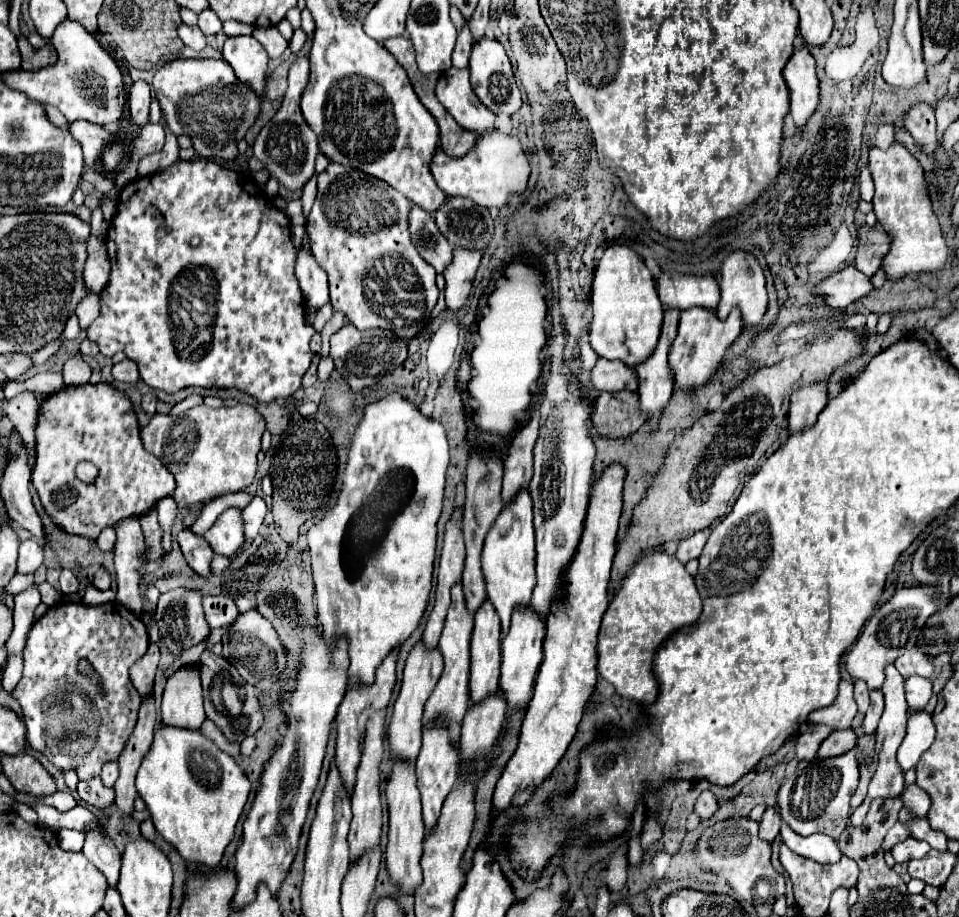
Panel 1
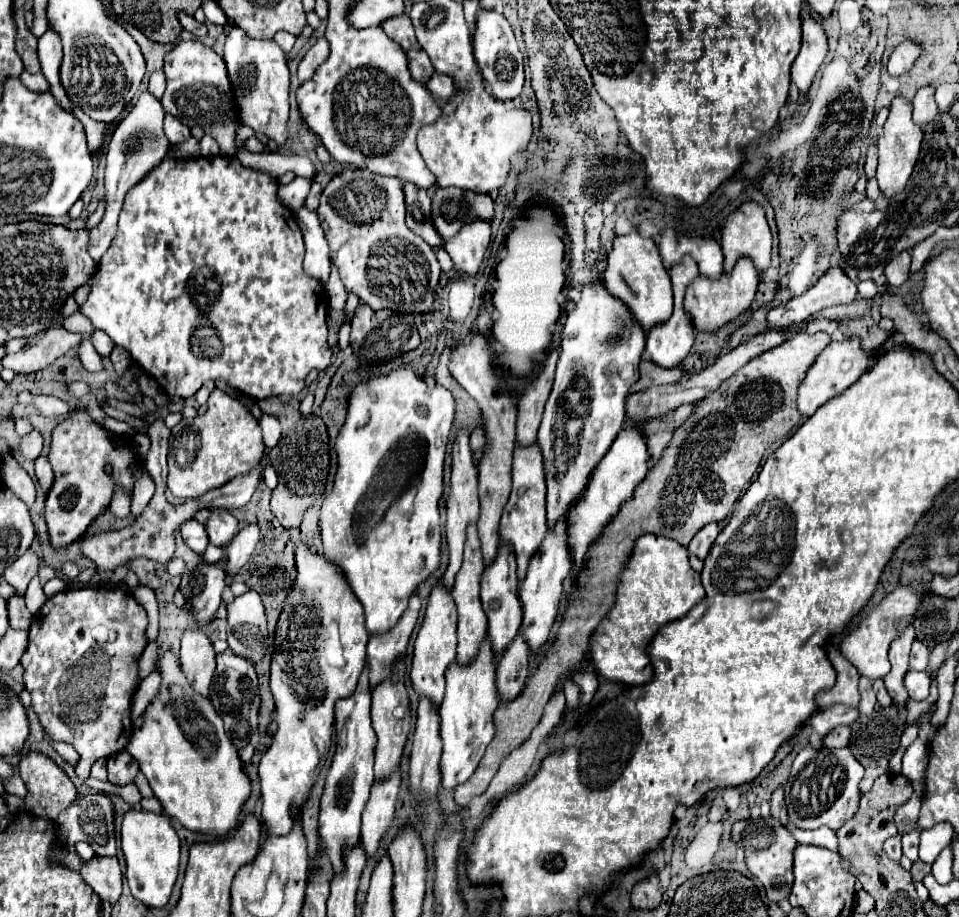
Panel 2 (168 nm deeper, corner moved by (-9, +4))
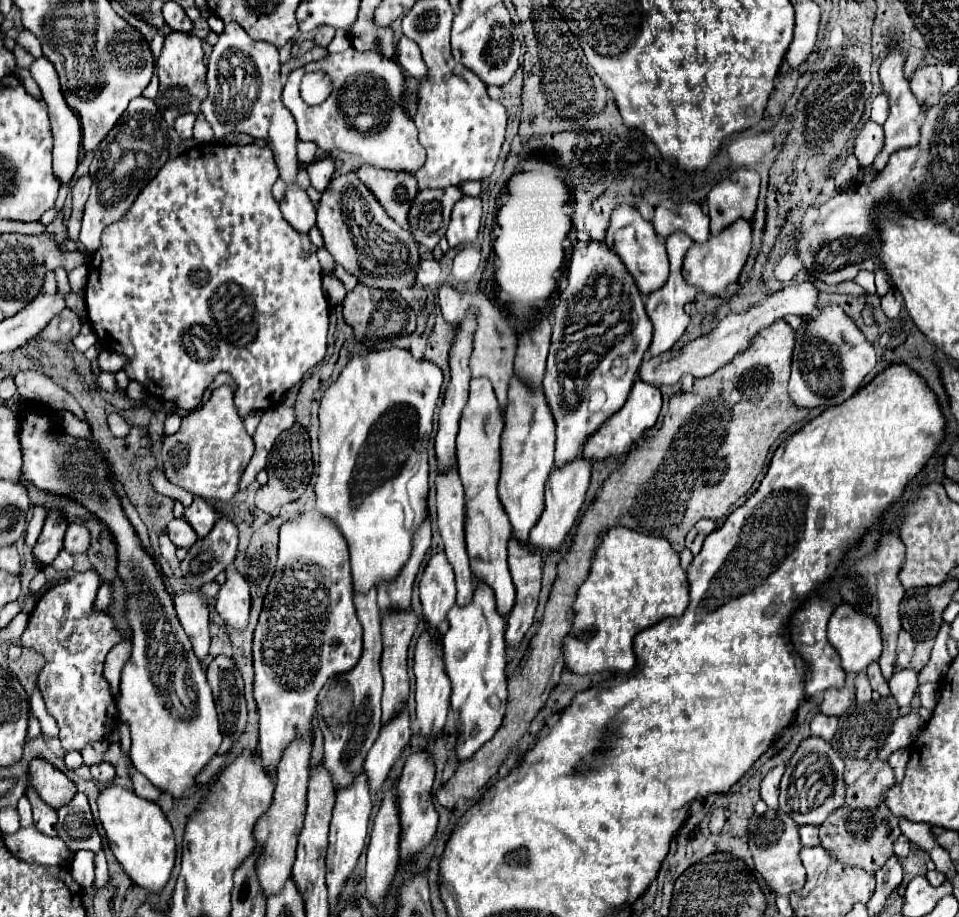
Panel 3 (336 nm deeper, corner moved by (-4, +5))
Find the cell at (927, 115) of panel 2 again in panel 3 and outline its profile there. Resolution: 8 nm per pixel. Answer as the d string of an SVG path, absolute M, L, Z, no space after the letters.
M935 64L921 66L911 76L911 92L919 102L925 102L929 96L937 96L941 88L941 74Z

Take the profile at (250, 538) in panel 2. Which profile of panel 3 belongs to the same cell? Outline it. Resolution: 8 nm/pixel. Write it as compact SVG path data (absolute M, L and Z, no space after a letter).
M217 582L203 584L199 590L175 594L175 610L179 622L193 642L193 652L203 660L209 654L209 598L219 592Z

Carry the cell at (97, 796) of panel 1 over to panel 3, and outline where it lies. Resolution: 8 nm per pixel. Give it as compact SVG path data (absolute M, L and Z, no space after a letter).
M97 740L95 744L87 744L87 748L83 748L83 752L81 752L83 762L87 766L93 766L97 762L103 762L103 754L105 754L107 748L109 748L109 744L105 740Z

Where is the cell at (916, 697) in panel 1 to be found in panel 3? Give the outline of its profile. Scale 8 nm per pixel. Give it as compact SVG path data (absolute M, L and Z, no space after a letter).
M905 668L893 674L889 680L889 688L891 688L891 696L895 698L895 702L899 706L907 706L917 690L917 672Z

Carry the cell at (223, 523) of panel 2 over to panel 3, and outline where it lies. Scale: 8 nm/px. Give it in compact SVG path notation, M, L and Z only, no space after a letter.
M195 496L193 504L183 510L183 518L191 524L191 528L197 532L197 536L203 538L203 536L207 536L207 532L211 532L211 526L215 524L217 514L203 498Z

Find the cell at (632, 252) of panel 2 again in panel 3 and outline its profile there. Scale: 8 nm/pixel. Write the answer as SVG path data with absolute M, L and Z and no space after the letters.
M621 204L613 210L611 224L607 228L607 244L611 250L615 250L619 254L619 258L623 260L623 264L635 278L643 296L659 290L665 284L665 280L669 276L669 260L667 260L667 252L665 252L665 244L663 244L663 240L659 240L659 236L655 236L653 224L647 222L635 206Z

